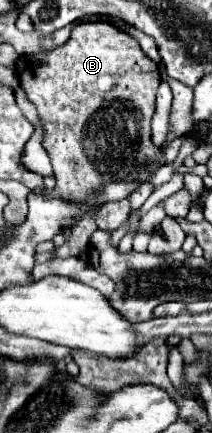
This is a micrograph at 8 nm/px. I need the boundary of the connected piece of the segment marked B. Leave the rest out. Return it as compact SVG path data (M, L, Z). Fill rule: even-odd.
M77 24L63 46L35 56L25 56L25 70L21 56L17 76L29 102L35 104L39 112L39 122L43 124L43 148L51 158L57 178L55 190L45 190L45 194L85 200L93 196L101 184L113 182L115 178L123 180L133 170L147 166L147 160L159 152L159 148L153 148L151 144L151 118L155 114L155 94L161 84L159 66L143 54L141 46L133 38L117 30L113 24Z

